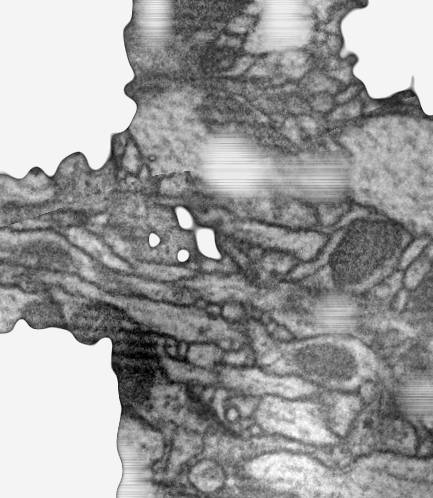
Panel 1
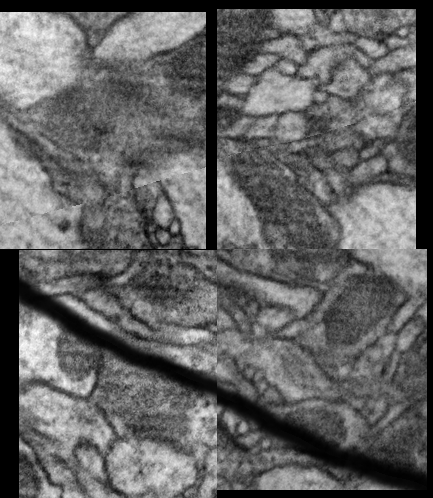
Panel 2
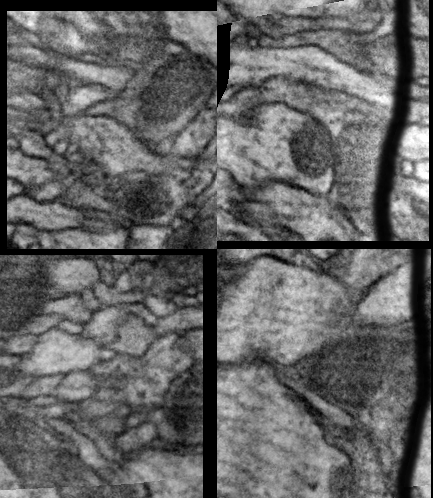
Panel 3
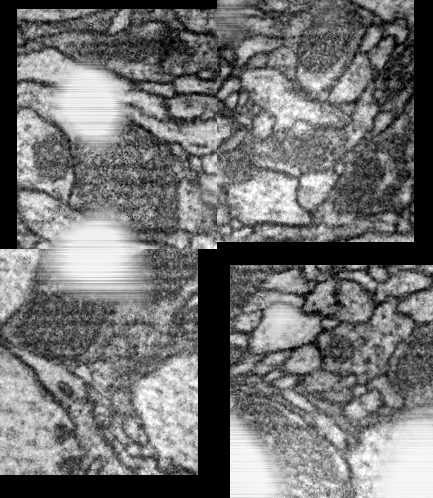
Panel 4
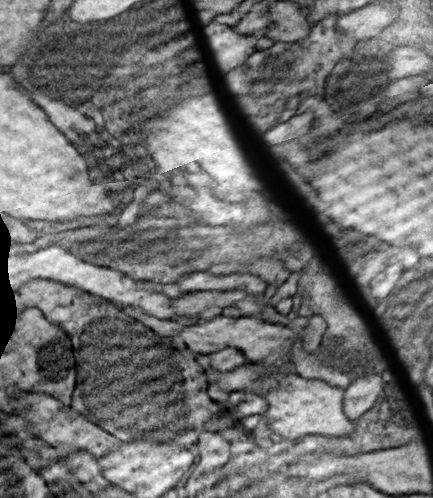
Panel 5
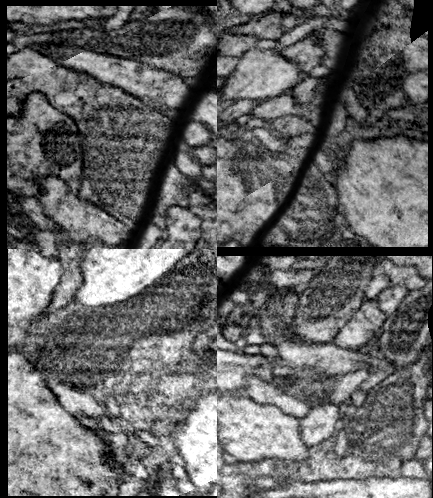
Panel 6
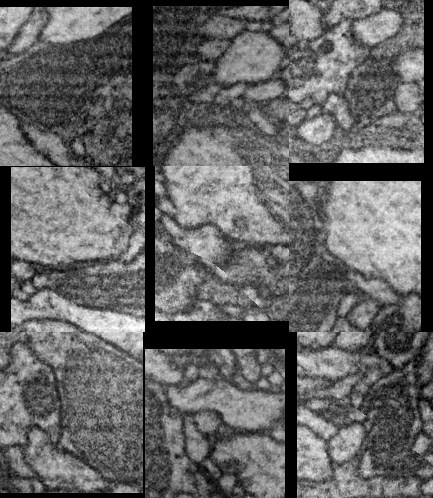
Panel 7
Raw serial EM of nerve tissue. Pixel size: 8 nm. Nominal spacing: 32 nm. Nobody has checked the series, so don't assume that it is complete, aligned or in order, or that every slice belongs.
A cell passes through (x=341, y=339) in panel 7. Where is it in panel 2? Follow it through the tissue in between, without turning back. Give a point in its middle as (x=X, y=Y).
(x=371, y=364)

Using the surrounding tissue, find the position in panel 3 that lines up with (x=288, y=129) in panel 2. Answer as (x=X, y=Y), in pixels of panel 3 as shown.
(x=76, y=386)

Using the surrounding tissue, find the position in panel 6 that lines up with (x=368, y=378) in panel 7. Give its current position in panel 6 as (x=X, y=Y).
(x=370, y=379)

